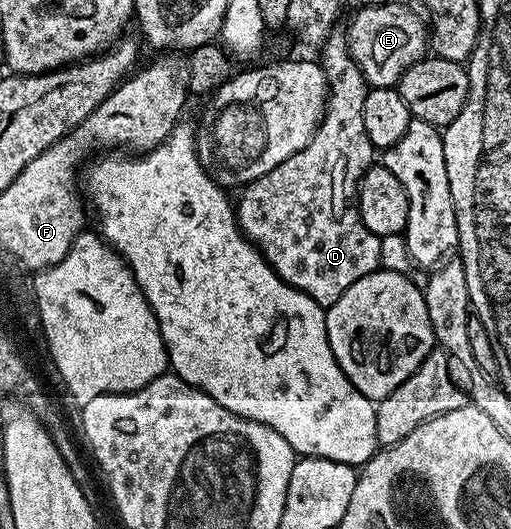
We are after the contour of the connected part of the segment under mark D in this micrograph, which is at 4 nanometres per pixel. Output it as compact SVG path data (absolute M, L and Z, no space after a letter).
M335 28L331 31L321 47L321 53L321 65L329 89L319 127L315 129L309 144L301 148L301 152L289 156L289 160L281 160L281 164L277 164L273 172L265 172L265 176L242 187L240 194L243 195L239 202L237 198L235 206L235 221L239 223L243 237L258 248L281 280L305 292L305 296L326 308L341 300L341 292L345 292L349 284L357 284L357 280L380 269L379 257L383 254L384 243L379 235L369 232L369 228L365 228L365 224L359 219L357 201L363 175L377 158L377 151L371 145L369 136L365 136L365 96L369 87L363 79L363 73L359 71L359 65L351 59L347 36L342 29Z

